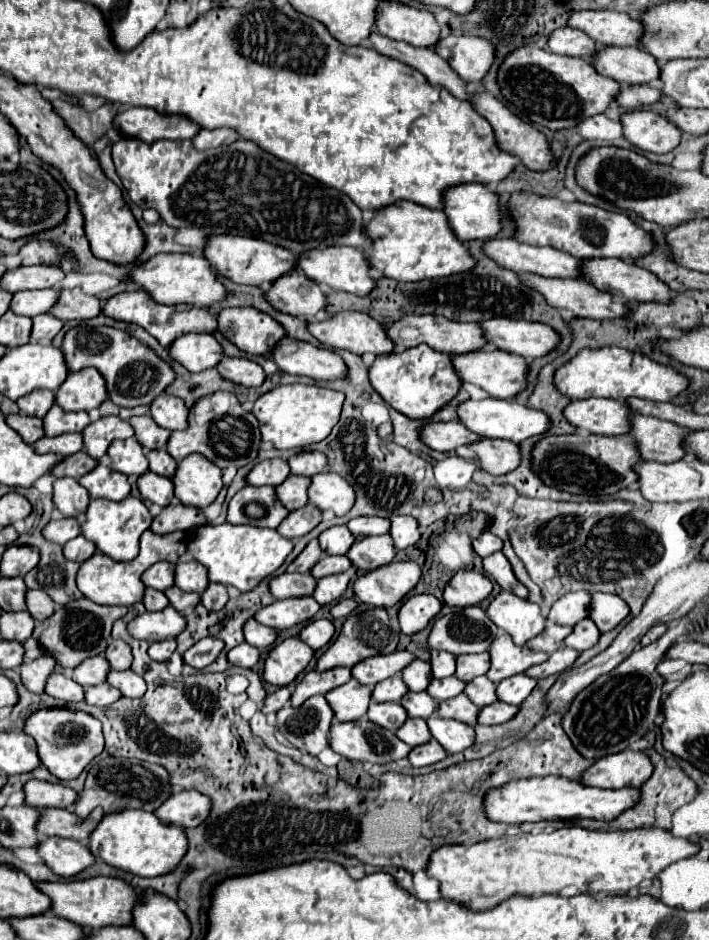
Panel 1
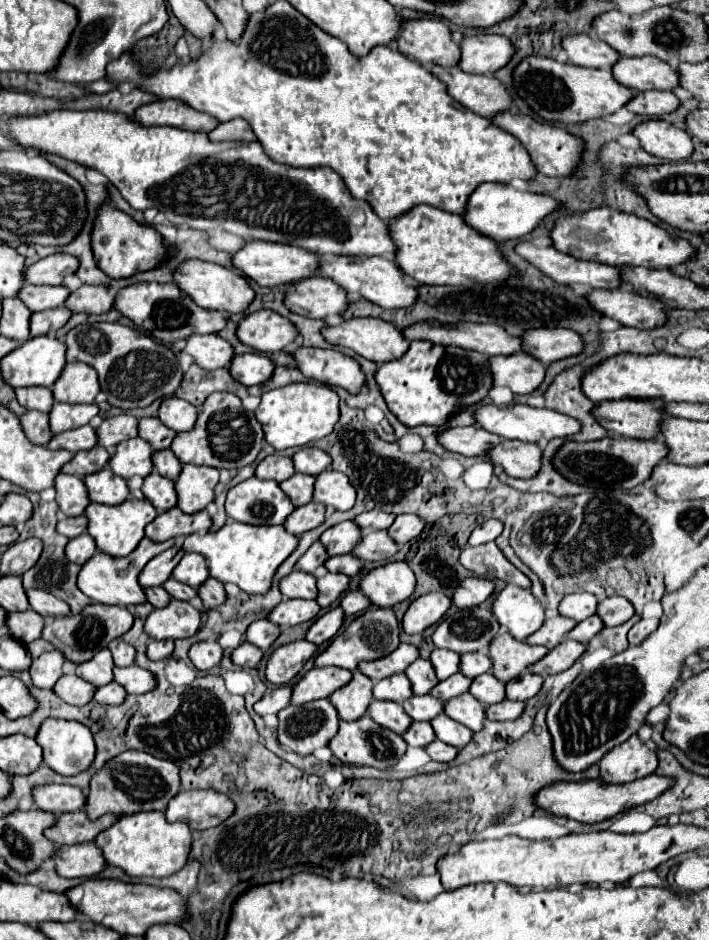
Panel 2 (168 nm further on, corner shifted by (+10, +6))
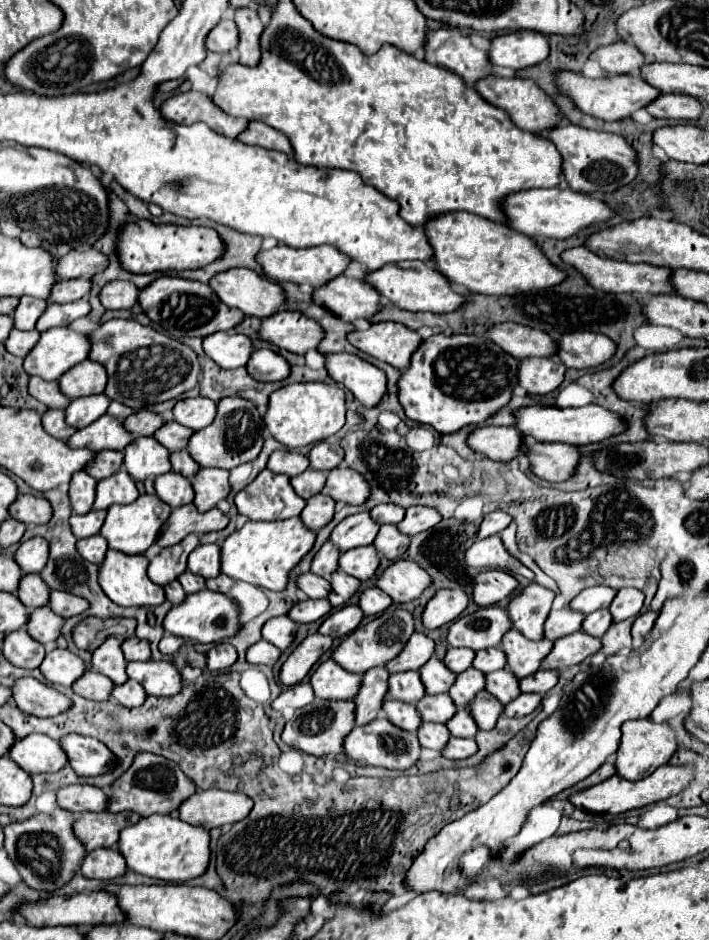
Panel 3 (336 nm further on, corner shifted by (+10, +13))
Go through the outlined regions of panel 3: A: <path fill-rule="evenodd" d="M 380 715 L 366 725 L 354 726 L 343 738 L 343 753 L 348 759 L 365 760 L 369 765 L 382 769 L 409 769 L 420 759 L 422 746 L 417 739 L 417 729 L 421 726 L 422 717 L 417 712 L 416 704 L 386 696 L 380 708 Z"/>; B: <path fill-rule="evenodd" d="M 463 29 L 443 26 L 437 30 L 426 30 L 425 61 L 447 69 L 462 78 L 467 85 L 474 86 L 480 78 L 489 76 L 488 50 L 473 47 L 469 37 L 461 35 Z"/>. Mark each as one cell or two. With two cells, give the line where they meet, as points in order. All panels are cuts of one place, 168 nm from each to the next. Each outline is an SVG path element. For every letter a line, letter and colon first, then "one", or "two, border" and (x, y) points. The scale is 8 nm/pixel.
A: two, border (380, 714), (383, 714), (393, 724), (405, 731), (416, 734)
B: one

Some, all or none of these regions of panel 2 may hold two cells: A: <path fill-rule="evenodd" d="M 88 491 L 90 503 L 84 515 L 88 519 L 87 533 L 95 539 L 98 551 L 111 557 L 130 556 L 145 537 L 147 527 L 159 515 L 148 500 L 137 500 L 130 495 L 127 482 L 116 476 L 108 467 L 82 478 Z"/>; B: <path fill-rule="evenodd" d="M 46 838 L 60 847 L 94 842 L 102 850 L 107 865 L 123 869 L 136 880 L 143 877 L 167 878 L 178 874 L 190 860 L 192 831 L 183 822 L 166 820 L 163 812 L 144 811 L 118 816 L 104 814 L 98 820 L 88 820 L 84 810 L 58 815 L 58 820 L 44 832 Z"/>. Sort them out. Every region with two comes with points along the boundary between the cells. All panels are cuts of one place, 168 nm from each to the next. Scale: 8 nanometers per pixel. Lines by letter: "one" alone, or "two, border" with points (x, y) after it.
A: two, border (130, 496), (122, 503), (116, 505), (90, 503)
B: two, border (120, 817), (104, 829), (94, 841)

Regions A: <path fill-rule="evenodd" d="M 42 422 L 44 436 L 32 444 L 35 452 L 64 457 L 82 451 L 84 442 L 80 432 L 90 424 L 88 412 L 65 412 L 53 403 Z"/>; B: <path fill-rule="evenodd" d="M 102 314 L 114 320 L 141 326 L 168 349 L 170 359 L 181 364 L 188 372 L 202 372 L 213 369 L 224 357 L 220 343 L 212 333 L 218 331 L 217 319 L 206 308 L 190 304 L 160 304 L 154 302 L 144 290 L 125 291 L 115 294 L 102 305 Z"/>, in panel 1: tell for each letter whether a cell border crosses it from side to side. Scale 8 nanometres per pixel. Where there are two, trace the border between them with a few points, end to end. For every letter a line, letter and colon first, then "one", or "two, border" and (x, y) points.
A: two, border (79, 433), (77, 431), (52, 436), (44, 435)
B: two, border (211, 333), (184, 333), (168, 348)

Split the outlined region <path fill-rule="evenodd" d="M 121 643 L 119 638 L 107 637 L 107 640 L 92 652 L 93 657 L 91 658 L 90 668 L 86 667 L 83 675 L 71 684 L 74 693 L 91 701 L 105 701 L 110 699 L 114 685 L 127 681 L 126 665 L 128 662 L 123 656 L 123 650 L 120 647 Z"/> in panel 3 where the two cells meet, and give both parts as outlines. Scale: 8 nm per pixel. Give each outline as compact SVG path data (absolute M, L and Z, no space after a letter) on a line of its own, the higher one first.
M107 637L107 640L92 652L90 668L110 678L114 685L125 683L128 679L126 672L128 662L123 656L121 643L119 638Z
M85 668L85 672L71 684L72 691L84 699L105 701L110 699L114 687L113 681L93 668Z

